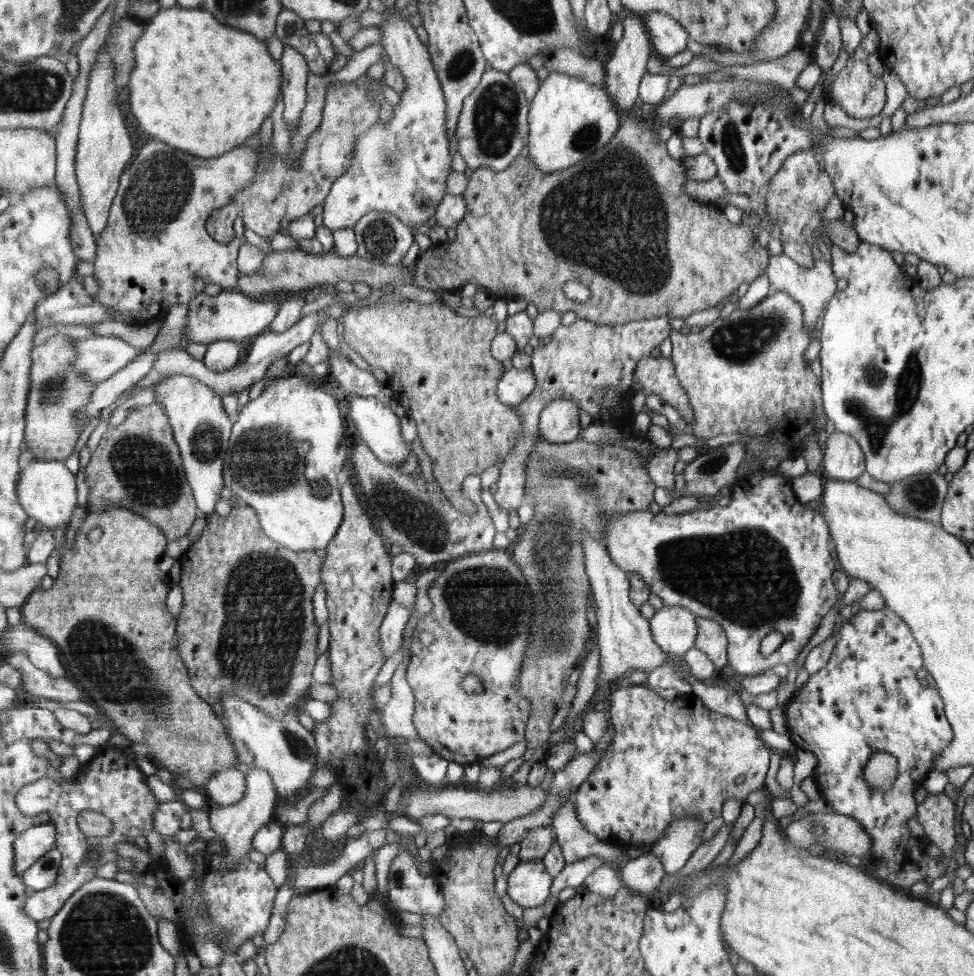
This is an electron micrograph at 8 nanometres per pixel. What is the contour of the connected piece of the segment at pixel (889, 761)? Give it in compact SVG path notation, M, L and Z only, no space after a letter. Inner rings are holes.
M873 754L871 760L863 768L863 780L867 788L871 790L881 790L885 796L891 794L893 782L895 782L895 770L899 762L891 754Z

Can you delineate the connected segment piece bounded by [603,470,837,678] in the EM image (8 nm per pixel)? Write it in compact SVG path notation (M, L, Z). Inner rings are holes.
M753 472L741 478L735 478L733 488L731 488L731 502L727 506L717 506L711 504L709 510L691 510L691 512L683 512L683 514L665 514L661 510L639 510L639 512L621 512L621 514L613 514L613 516L605 516L605 548L611 556L611 560L617 564L617 568L621 568L625 574L633 572L637 574L651 590L651 594L659 596L663 606L679 606L679 608L687 608L689 612L695 614L695 618L707 618L717 622L727 638L727 664L743 678L747 676L759 676L763 674L763 670L773 670L779 664L791 666L793 660L799 656L799 652L803 652L803 648L807 646L807 642L811 640L811 636L815 634L815 626L819 626L819 620L831 610L831 606L837 602L837 590L831 582L831 572L837 568L833 564L833 558L829 554L829 544L831 544L831 534L829 528L825 524L823 514L819 514L819 510L811 510L805 508L805 504L801 504L799 500L795 500L793 492L791 492L791 480L783 478L777 472ZM769 632L781 632L783 636L783 644L777 652L769 654L769 656L761 656L759 654L759 642L769 634Z

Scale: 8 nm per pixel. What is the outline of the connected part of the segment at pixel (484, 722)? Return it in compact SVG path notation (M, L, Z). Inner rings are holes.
M505 550L475 552L449 562L441 574L431 582L427 596L431 600L431 612L419 618L411 634L411 656L407 664L407 686L413 692L413 718L419 740L423 740L435 756L449 762L479 764L493 754L499 754L517 742L525 740L527 720L531 716L529 702L519 694L517 678L521 672L521 658L527 648L529 622L531 622L531 598L527 582ZM467 676L477 676L483 694L467 694L461 690L461 682Z

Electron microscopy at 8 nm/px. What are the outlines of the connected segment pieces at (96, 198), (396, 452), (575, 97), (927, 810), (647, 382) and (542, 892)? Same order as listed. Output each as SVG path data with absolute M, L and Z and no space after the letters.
M109 36L105 44L97 50L97 58L89 76L87 100L83 104L83 118L79 124L79 144L75 154L75 178L79 182L81 206L87 216L91 234L95 238L103 234L103 228L109 218L107 212L111 212L109 206L115 202L113 196L117 190L117 178L121 176L121 172L125 172L129 158L133 156L133 142L123 124L123 116L115 104L115 66L111 62L107 46L109 46Z
M349 396L349 410L347 416L353 422L357 434L361 436L361 442L385 464L393 464L393 466L401 466L405 464L405 458L411 450L411 444L407 446L403 436L399 434L399 418L395 418L395 414L389 410L389 406L381 404L377 398L373 396Z
M551 72L541 84L533 100L529 102L529 160L543 174L555 174L567 170L579 160L585 160L615 136L617 106L603 86L593 86L581 78L569 74Z
M943 792L939 796L925 796L921 804L917 804L917 822L925 830L925 842L931 842L941 848L943 860L949 862L951 848L955 846L955 832L953 832L953 800Z
M641 358L633 372L633 382L639 382L643 388L641 392L645 396L659 396L663 402L679 410L687 426L693 422L693 410L689 404L689 398L685 394L685 388L679 384L679 378L675 376L673 360L669 358Z
M541 860L519 862L507 876L507 896L521 908L537 908L549 896L551 874Z

